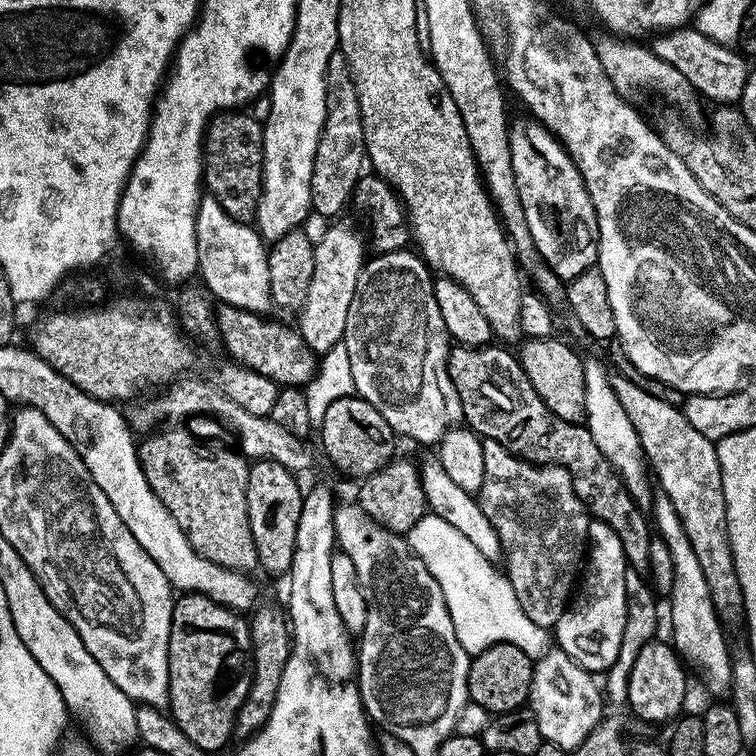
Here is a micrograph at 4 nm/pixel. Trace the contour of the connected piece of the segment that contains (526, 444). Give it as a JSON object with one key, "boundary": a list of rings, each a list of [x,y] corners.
{"boundary":[[[456,346],[449,351],[448,369],[462,402],[463,423],[484,440],[498,442],[519,460],[558,464],[566,469],[589,517],[606,522],[606,526],[618,534],[629,568],[647,573],[654,532],[645,509],[639,508],[619,474],[606,462],[602,450],[594,446],[594,438],[590,438],[587,427],[566,422],[550,411],[546,402],[538,398],[534,386],[530,386],[530,378],[526,378],[519,359],[507,351],[511,352],[504,346]]]}

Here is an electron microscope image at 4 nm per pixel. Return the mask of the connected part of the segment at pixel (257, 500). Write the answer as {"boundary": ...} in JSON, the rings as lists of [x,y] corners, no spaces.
{"boundary":[[[267,458],[257,459],[248,470],[248,489],[246,490],[246,506],[250,518],[250,530],[256,547],[256,562],[262,569],[265,568],[272,576],[291,573],[294,562],[294,550],[298,538],[298,518],[302,518],[304,492],[295,480],[293,469],[282,466],[278,462]]]}

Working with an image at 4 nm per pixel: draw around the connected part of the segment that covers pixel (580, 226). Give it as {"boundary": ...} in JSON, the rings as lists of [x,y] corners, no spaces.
{"boundary":[[[513,119],[508,130],[508,141],[512,151],[512,169],[520,191],[522,210],[526,218],[526,226],[530,226],[530,238],[534,238],[534,246],[540,258],[548,264],[548,269],[553,274],[567,282],[573,280],[578,274],[582,274],[582,270],[596,264],[598,218],[594,210],[594,202],[590,202],[590,194],[584,188],[582,174],[570,158],[567,148],[539,120],[527,119]]]}

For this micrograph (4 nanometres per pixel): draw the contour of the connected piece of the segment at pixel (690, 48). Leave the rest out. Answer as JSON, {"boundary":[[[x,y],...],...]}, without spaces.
{"boundary":[[[695,26],[673,28],[657,35],[655,39],[650,44],[652,53],[662,58],[662,62],[670,62],[670,66],[674,66],[674,70],[686,78],[693,93],[700,95],[701,92],[718,106],[732,106],[742,98],[742,86],[746,84],[750,65],[743,60],[745,57],[739,51],[735,52],[735,47],[706,38],[706,34],[702,34]]]}

